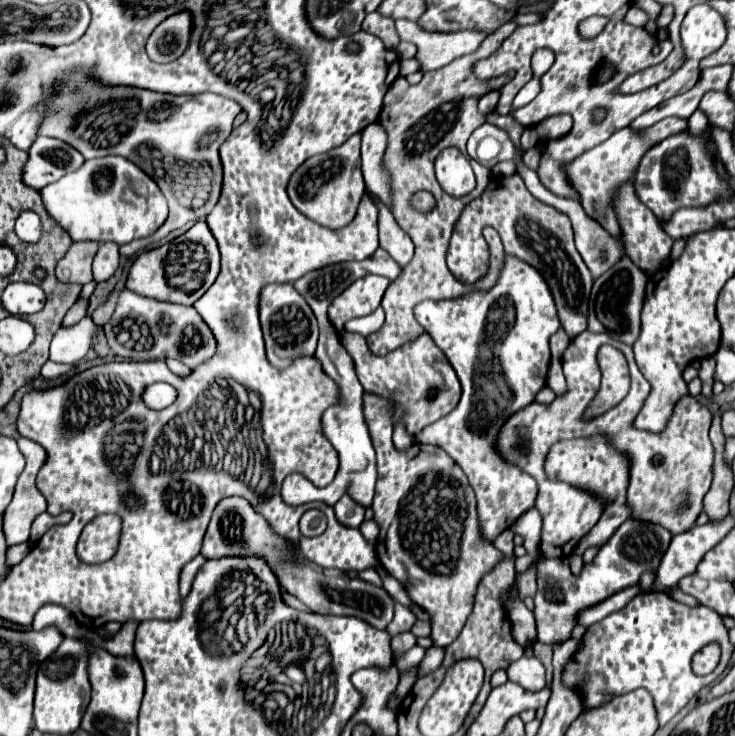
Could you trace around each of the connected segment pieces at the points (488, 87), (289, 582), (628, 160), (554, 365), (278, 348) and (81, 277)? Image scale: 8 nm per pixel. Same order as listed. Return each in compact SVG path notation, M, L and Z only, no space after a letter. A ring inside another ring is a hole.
M508 21L502 25L496 33L486 37L478 51L454 59L450 65L424 73L422 81L418 85L410 85L404 77L398 77L392 87L388 89L384 97L384 109L380 113L380 123L388 131L388 149L384 155L384 163L392 175L394 185L394 217L398 225L412 237L416 245L416 253L410 261L410 265L404 267L402 275L390 283L386 289L386 295L382 299L382 307L386 311L386 323L382 325L382 331L376 331L366 337L368 347L376 355L386 355L394 351L396 347L402 347L408 341L414 341L424 333L424 329L416 323L412 309L416 303L424 299L456 299L474 290L488 290L496 277L500 277L500 267L504 267L504 247L498 232L492 227L483 230L483 236L490 245L490 259L488 275L484 275L472 285L460 283L452 273L448 273L445 254L449 246L449 240L455 222L459 219L463 207L461 198L455 198L442 191L442 187L436 183L434 173L434 161L438 153L446 147L456 147L462 153L466 153L466 141L472 135L474 129L478 129L486 117L478 111L478 99L482 99L488 91L500 89L508 79L512 79L514 71L508 71L500 77L482 81L474 75L474 65L480 59L486 59L492 55L500 43L516 29L518 25L514 21ZM418 191L430 191L436 199L436 207L430 211L416 211L412 207L412 197Z
M228 497L218 503L204 537L202 555L204 559L220 559L228 555L254 555L264 559L270 563L280 587L320 615L352 615L364 619L376 629L386 629L394 617L394 599L384 589L360 579L350 579L344 571L324 569L304 559L296 551L296 545L280 539L280 535L272 531L270 523L242 497Z
M666 117L660 123L656 123L654 127L646 129L644 133L634 133L630 127L626 127L622 131L616 131L608 141L586 151L584 155L576 157L572 163L566 163L564 165L566 179L568 179L568 183L572 183L574 191L578 193L580 205L584 207L588 217L596 219L610 235L616 235L616 239L620 239L620 227L618 227L616 213L612 207L612 193L616 191L616 187L620 187L622 183L626 183L628 179L634 177L634 171L636 171L642 155L650 147L660 143L664 137L676 135L680 131L688 131L688 121L680 119L680 117Z
M552 357L552 363L550 363L548 387L556 395L564 395L564 391L566 391L566 379L564 379L564 373L562 373L562 367L560 367L560 359L554 359L554 357Z
M292 283L266 285L260 291L260 325L266 341L266 355L274 367L288 367L294 359L302 355L314 355L318 341L318 323L310 305L294 289Z
M96 241L72 243L64 259L56 265L56 279L62 283L86 285L92 281L92 259L98 251Z

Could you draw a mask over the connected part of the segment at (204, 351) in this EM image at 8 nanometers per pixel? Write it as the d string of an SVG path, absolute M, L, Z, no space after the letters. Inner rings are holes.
M122 291L120 295L118 295L118 303L116 303L116 309L114 309L114 313L112 313L112 319L104 325L104 333L106 333L106 339L108 339L108 345L112 347L112 351L118 355L118 357L122 357L122 359L128 359L128 361L152 361L152 359L168 359L168 357L174 357L174 359L180 359L180 361L184 361L184 363L188 363L192 369L194 367L198 367L200 363L204 363L204 361L208 361L214 353L216 353L216 339L214 339L214 335L212 335L212 331L210 331L210 327L204 323L204 319L198 315L198 311L194 309L194 307L186 307L186 305L176 305L176 303L164 303L164 301L156 301L156 299L148 299L148 297L140 297L140 295L136 295L136 293L132 293L132 291ZM136 317L142 317L144 321L146 321L146 325L150 327L150 335L152 335L152 339L154 339L154 345L150 347L150 349L144 349L144 351L130 351L130 353L124 353L124 355L120 355L118 353L118 335L114 333L114 325L118 323L118 321L122 321L122 319L136 319Z

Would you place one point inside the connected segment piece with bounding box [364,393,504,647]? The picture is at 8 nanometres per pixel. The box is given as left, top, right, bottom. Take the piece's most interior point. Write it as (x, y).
(421, 506)

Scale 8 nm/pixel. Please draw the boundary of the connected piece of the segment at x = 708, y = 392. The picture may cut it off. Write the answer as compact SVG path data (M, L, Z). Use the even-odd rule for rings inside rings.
M707 357L700 360L701 365L698 376L702 379L702 391L701 394L705 397L713 395L713 384L714 384L714 371L716 368L716 362L714 357Z

